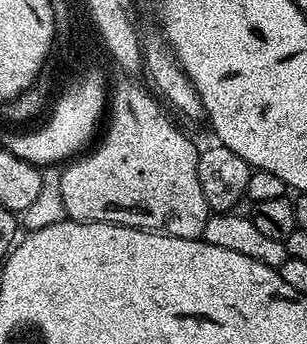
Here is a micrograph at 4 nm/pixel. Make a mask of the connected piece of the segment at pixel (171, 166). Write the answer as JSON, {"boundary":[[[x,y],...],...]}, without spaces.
{"boundary":[[[125,80],[129,81],[121,81],[117,86],[115,86],[115,84],[112,86],[111,96],[108,98],[107,104],[107,120],[104,122],[103,132],[100,134],[99,140],[92,148],[82,152],[76,159],[70,160],[68,164],[60,170],[65,216],[71,221],[106,221],[107,223],[126,225],[127,227],[135,227],[136,229],[152,229],[155,233],[170,233],[173,237],[182,237],[183,239],[191,239],[192,237],[200,238],[203,227],[207,223],[209,216],[211,216],[211,210],[207,199],[203,199],[203,187],[199,187],[199,167],[197,166],[198,146],[193,146],[192,139],[189,138],[183,130],[176,129],[176,127],[173,126],[174,118],[166,112],[162,102],[158,100],[144,84],[142,84],[143,86],[136,85],[136,83],[133,82],[136,80]]]}

